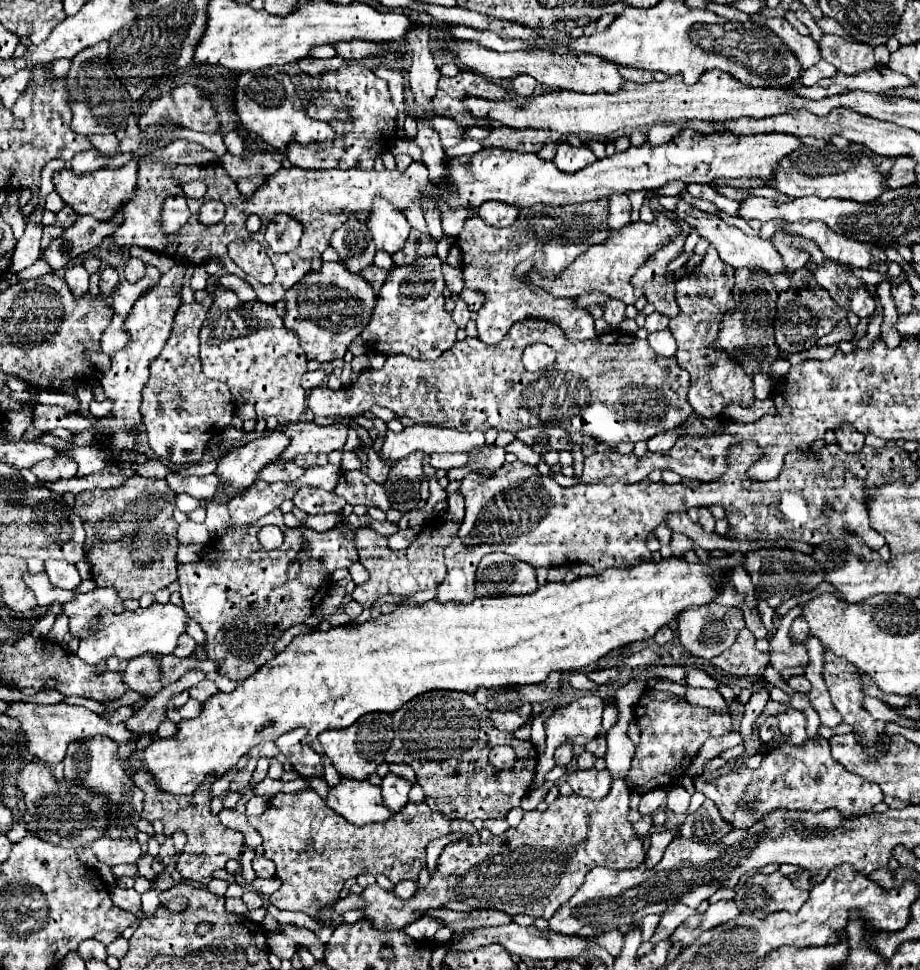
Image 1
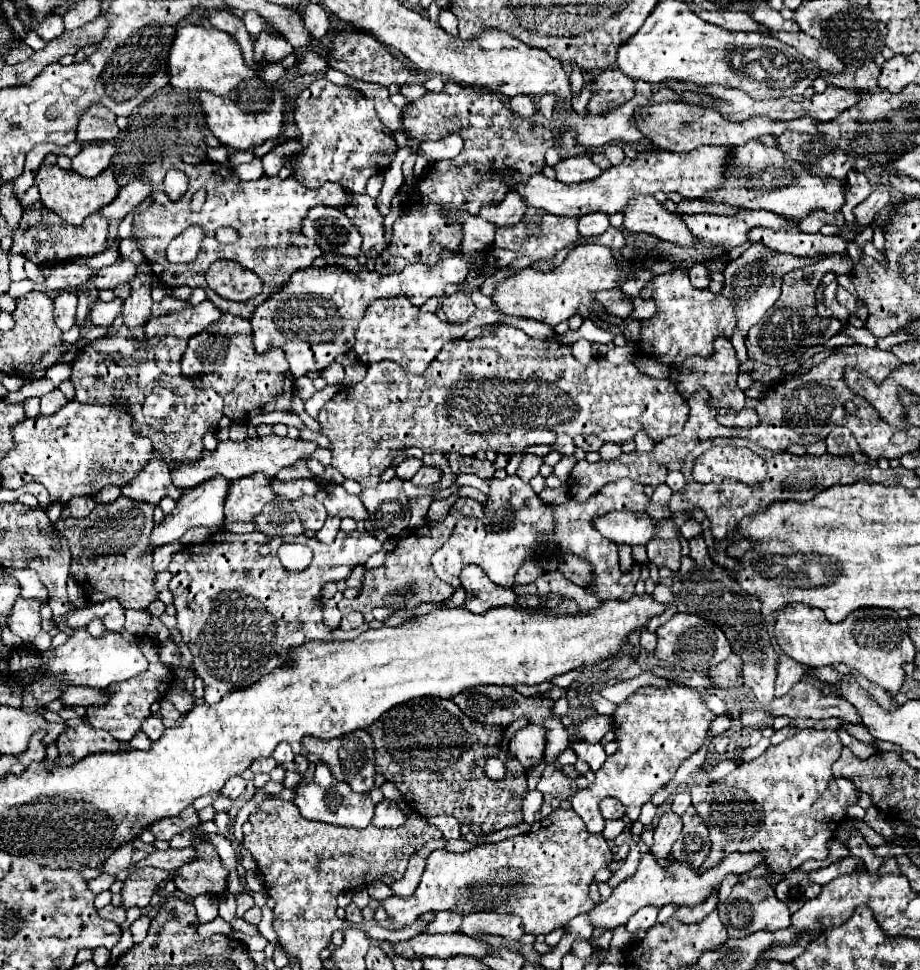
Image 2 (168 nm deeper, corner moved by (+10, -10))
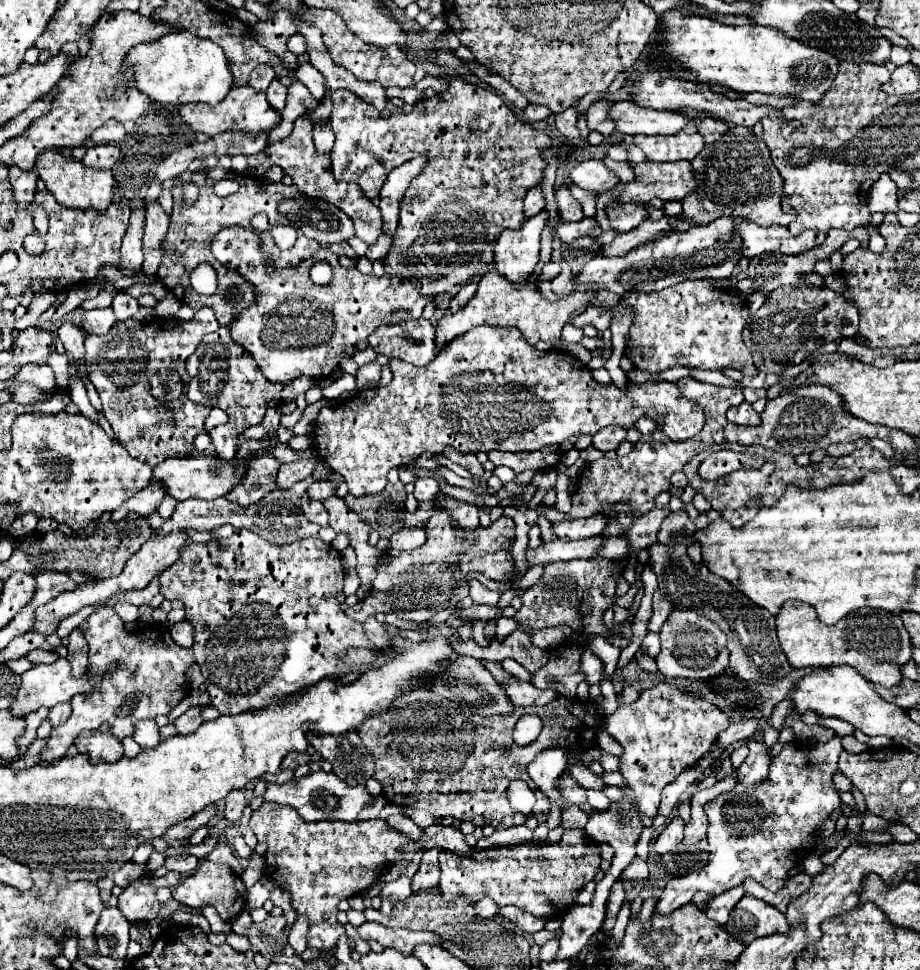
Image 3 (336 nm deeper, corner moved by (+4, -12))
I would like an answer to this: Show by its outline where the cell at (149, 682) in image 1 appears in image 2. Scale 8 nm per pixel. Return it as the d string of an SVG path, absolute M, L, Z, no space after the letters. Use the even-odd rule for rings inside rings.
M69 686L63 694L61 700L65 706L105 706L109 696L105 690L99 688L89 688L89 686Z

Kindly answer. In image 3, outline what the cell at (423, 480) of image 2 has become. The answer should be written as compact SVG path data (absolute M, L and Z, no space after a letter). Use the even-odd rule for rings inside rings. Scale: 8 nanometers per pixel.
M421 478L415 482L413 496L417 498L417 502L425 502L425 500L431 500L437 492L439 492L439 484L435 478Z

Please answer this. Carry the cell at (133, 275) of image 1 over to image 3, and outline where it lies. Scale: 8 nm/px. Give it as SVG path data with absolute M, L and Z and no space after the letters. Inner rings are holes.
M119 292L119 294L113 298L113 306L111 306L111 308L113 308L117 320L119 320L119 322L125 322L125 320L133 318L133 316L139 312L139 302L137 302L133 296L129 296L129 294L125 294L125 292Z

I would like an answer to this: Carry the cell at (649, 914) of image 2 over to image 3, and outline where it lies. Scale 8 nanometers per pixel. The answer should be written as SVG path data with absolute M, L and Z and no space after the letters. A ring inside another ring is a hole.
M839 736L811 748L783 746L781 754L771 760L767 782L759 786L735 786L705 804L711 860L701 872L673 878L663 890L653 914L675 912L679 906L689 904L699 890L709 896L719 896L725 890L741 886L747 878L757 880L771 892L783 888L787 870L797 866L819 840L817 826L831 818L833 810L841 806L841 798L833 786L833 774L841 752L843 746Z

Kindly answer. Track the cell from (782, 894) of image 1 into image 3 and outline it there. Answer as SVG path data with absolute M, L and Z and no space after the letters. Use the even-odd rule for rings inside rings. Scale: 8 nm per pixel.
M747 894L733 908L727 928L733 936L739 936L745 944L749 944L761 936L777 932L783 934L789 930L789 924L785 920L785 914L781 914L777 908Z

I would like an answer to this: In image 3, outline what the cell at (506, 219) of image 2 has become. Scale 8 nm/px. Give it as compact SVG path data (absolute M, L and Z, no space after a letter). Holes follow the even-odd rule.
M541 184L531 188L525 196L525 214L529 216L537 216L541 210L545 208L545 198L543 198L543 192L541 192Z

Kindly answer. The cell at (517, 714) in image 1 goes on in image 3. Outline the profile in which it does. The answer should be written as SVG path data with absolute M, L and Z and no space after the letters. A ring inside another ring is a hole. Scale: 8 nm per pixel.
M551 748L551 750L543 750L533 764L527 766L527 772L531 776L531 780L537 784L537 788L541 792L547 794L549 800L553 800L557 804L557 808L563 812L569 806L565 804L565 800L557 794L557 786L559 786L559 778L561 774L567 770L567 752L561 748Z

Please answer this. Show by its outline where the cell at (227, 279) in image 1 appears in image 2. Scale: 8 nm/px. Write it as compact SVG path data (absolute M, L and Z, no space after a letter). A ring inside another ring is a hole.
M203 300L197 306L151 318L145 326L145 336L149 336L145 354L137 348L135 340L129 340L125 328L115 336L91 342L73 362L71 382L75 386L75 400L85 404L109 404L109 396L123 396L133 412L133 432L137 436L147 436L153 442L155 452L167 464L177 466L195 462L203 452L203 436L219 430L223 400L215 390L201 388L197 378L183 376L181 356L189 338L205 330L219 316L221 310L211 300ZM123 338L129 344L123 344Z

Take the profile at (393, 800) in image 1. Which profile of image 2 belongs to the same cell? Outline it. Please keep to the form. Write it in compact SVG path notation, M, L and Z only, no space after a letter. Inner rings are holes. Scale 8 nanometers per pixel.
M381 800L375 804L375 816L373 826L377 828L399 828L405 822L405 814L399 810L399 806L391 800Z

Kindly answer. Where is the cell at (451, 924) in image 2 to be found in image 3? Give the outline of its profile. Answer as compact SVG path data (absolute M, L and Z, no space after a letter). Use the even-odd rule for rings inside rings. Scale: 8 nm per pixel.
M483 898L483 900L479 900L475 904L475 910L477 910L477 914L481 918L491 918L491 916L495 916L499 912L499 906L491 898Z

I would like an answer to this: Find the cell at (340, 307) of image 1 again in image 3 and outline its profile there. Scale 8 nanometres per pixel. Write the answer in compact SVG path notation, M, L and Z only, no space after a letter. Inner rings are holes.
M229 226L215 234L211 252L217 262L241 276L253 274L257 302L235 312L229 330L231 338L255 358L269 382L289 384L299 376L327 378L345 356L365 350L367 338L379 326L415 320L431 300L423 298L415 284L403 278L363 276L357 268L343 268L339 264L333 264L335 272L329 286L315 286L309 278L295 282L293 268L273 270L273 260L259 246L261 242L253 230Z

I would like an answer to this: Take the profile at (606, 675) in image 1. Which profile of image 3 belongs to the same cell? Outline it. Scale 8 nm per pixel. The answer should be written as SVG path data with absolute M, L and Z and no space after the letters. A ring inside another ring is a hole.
M509 678L505 684L501 684L501 688L513 706L523 706L523 708L545 706L557 696L553 690L539 690L531 682L523 682L519 678Z

